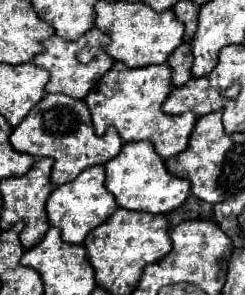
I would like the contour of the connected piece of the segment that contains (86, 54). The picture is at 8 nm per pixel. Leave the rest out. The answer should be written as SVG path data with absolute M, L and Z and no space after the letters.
M95 27L89 29L77 41L65 41L57 35L45 39L43 51L33 57L33 63L37 67L43 67L49 71L49 83L45 85L45 91L47 93L63 93L63 95L69 95L73 99L85 99L87 93L93 89L93 85L97 85L97 81L113 65L113 59L103 51L107 43L109 43L109 37L105 37L105 33L97 31Z

